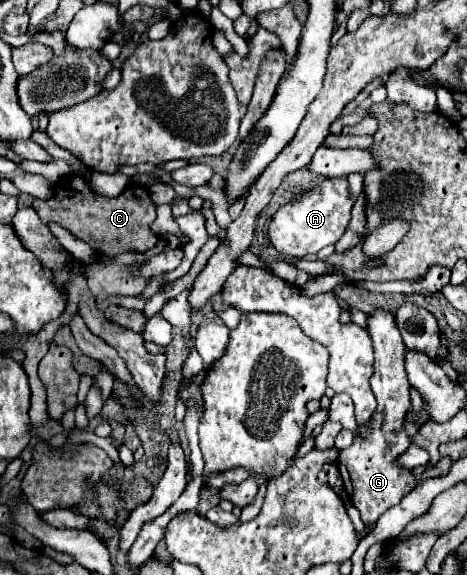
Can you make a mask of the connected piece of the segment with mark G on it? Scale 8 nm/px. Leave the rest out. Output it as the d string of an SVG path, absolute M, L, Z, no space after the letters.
M377 308L375 312L367 314L367 332L373 340L375 348L375 366L371 376L371 390L377 398L377 414L373 416L369 426L361 426L361 438L339 452L339 472L345 482L345 490L351 502L361 512L361 520L377 522L377 518L389 510L391 506L399 504L405 494L409 494L417 480L411 476L409 470L403 470L397 464L397 458L409 448L411 438L403 426L403 418L411 406L409 400L409 380L403 368L403 354L405 344L401 342L401 334L397 330L395 318L391 312Z

